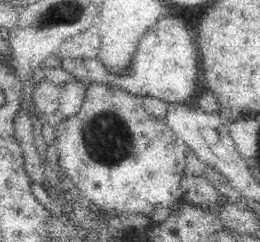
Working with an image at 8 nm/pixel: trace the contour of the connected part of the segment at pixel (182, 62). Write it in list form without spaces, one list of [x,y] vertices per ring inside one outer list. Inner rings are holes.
[[[163,18],[163,22],[159,22],[153,30],[149,30],[145,36],[141,37],[139,44],[131,58],[132,62],[127,66],[125,73],[111,74],[108,75],[104,69],[104,65],[99,62],[99,60],[91,59],[63,59],[60,68],[72,76],[73,80],[81,82],[84,84],[105,82],[105,84],[111,85],[111,87],[119,87],[132,95],[137,95],[138,97],[153,97],[159,98],[159,100],[166,103],[183,103],[189,96],[195,94],[195,89],[197,89],[197,82],[199,80],[198,75],[200,73],[197,70],[197,49],[195,44],[191,42],[191,34],[185,26],[183,20],[177,20],[177,18]]]

